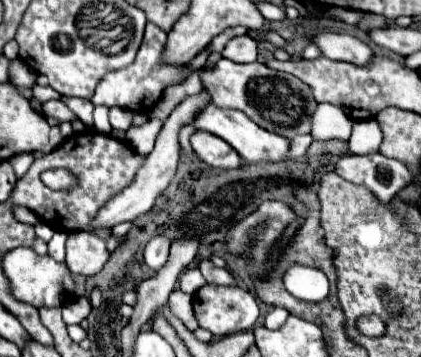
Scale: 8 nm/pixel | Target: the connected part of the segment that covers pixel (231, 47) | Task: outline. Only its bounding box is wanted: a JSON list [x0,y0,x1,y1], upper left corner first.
[221,35,257,63]

